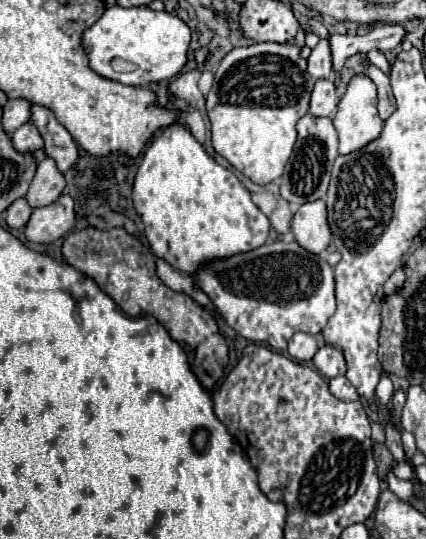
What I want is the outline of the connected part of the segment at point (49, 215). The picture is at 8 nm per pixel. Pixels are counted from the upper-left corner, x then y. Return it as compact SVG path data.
M61 195L55 203L39 207L25 225L25 237L31 243L53 243L75 227L75 205L69 195Z

